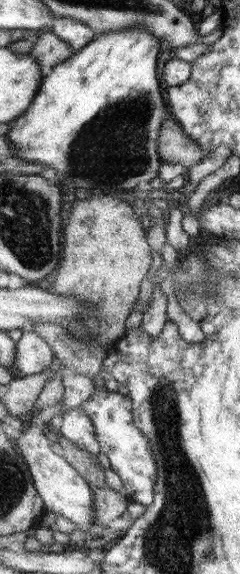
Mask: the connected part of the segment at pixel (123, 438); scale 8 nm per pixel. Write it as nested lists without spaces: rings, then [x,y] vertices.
[[[95,386],[92,396],[82,402],[81,409],[90,417],[101,446],[99,452],[108,456],[111,468],[121,478],[125,495],[132,502],[138,502],[145,507],[150,506],[155,498],[155,482],[158,477],[157,460],[149,438],[135,425],[131,398],[120,391],[114,392],[105,386]]]

